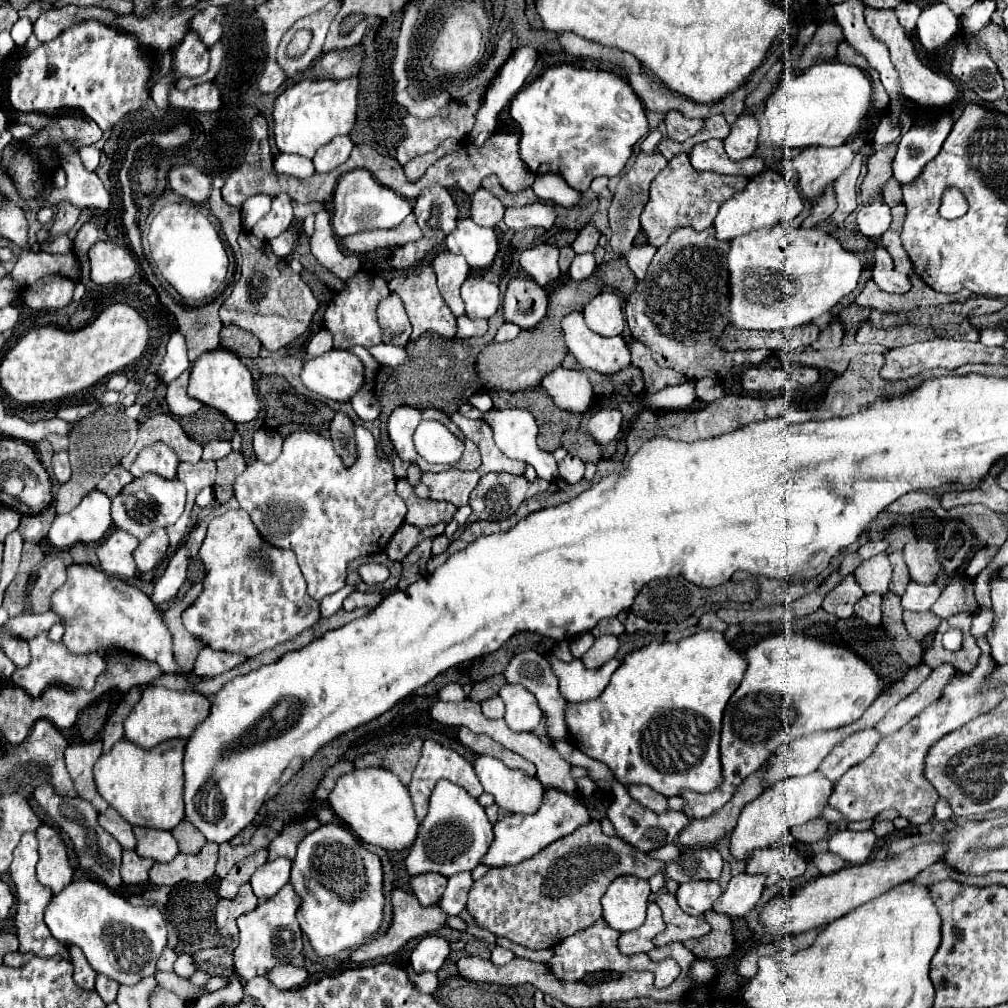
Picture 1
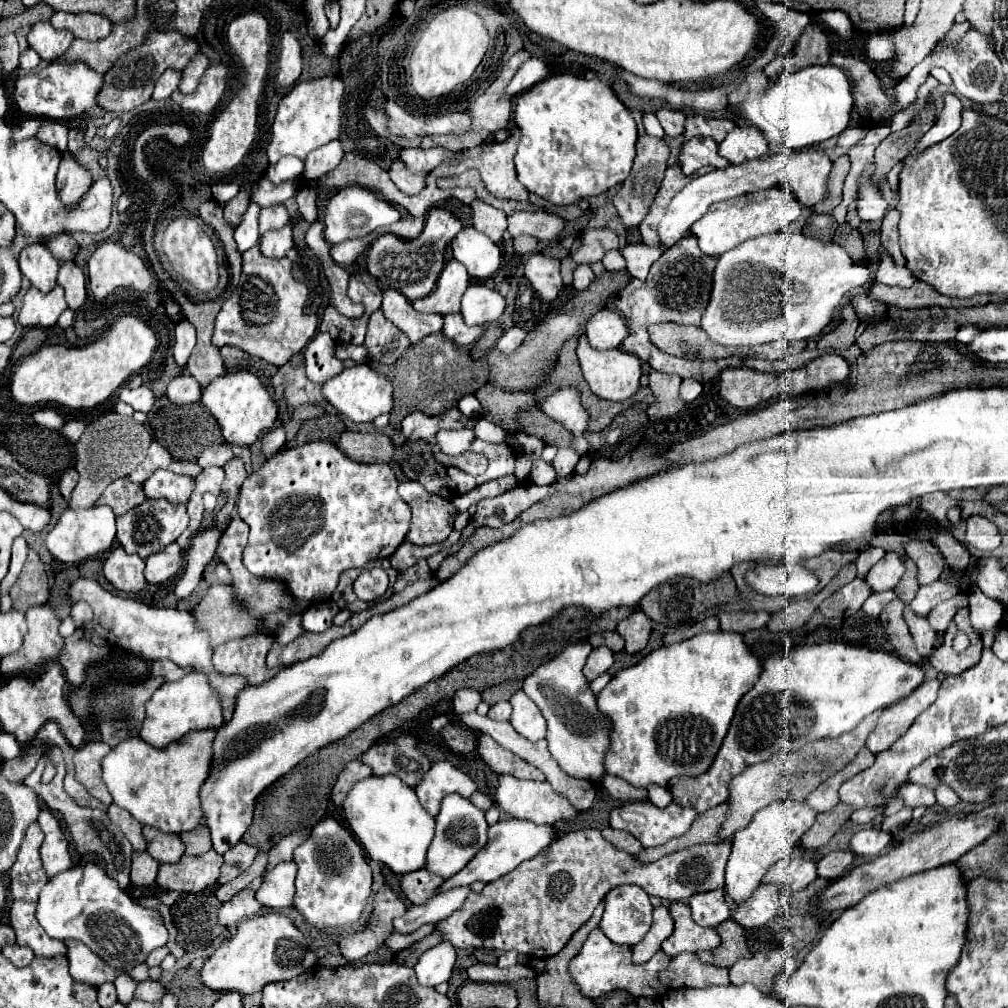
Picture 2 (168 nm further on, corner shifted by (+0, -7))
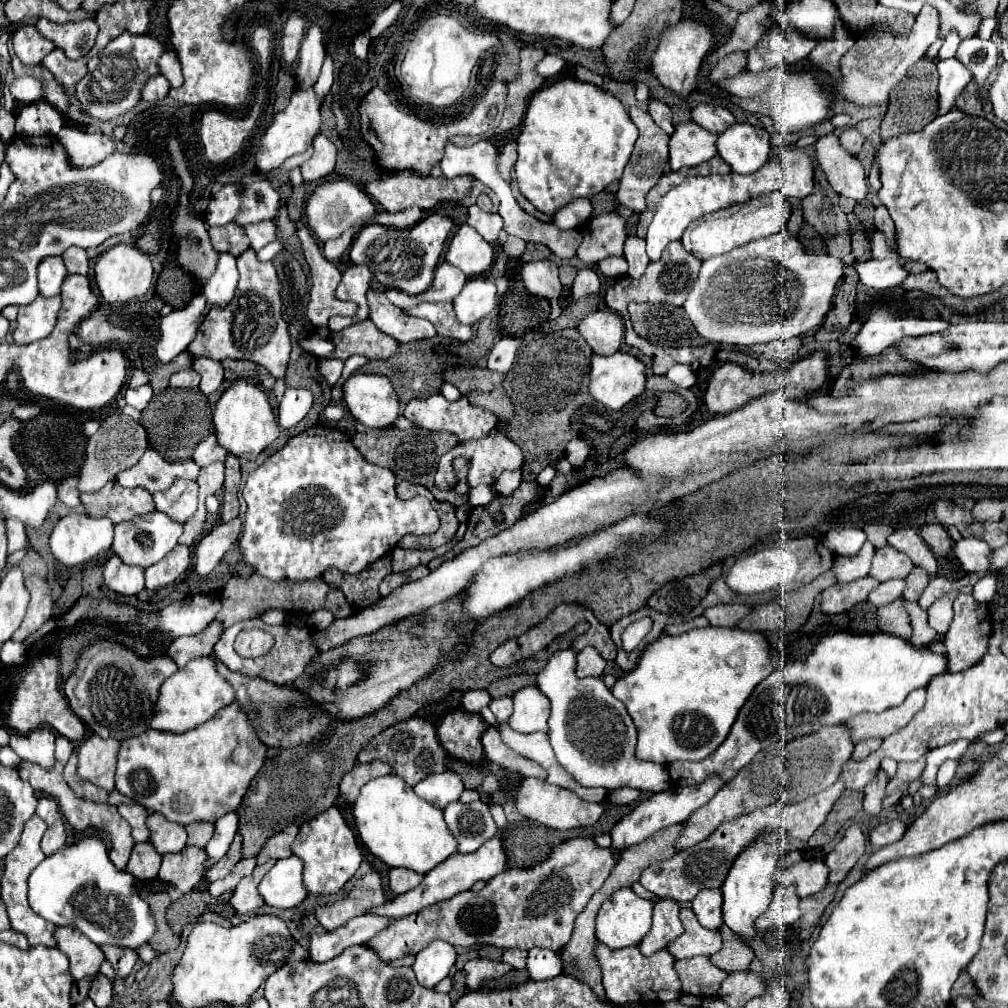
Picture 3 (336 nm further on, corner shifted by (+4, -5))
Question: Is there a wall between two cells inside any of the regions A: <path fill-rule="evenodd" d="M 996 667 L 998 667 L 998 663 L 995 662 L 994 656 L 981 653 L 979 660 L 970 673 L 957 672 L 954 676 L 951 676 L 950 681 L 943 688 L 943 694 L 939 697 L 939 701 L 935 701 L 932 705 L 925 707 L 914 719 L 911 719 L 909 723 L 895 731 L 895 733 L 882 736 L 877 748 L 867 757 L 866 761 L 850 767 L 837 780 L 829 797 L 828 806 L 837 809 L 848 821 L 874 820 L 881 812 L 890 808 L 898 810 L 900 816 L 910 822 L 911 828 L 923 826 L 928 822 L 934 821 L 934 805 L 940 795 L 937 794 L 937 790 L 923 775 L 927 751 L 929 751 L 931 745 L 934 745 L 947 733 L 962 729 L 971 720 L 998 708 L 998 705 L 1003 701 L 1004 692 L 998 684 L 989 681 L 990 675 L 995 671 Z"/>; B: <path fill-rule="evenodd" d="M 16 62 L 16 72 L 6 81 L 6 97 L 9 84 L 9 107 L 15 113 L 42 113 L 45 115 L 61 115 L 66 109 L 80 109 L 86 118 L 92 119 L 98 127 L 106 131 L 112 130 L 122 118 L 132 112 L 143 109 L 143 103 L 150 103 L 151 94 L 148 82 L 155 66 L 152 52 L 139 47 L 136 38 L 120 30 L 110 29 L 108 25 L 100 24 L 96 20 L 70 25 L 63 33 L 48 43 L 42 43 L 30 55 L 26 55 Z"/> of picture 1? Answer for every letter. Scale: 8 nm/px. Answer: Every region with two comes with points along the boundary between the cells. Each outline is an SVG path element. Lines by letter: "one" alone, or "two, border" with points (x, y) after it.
A: one
B: one

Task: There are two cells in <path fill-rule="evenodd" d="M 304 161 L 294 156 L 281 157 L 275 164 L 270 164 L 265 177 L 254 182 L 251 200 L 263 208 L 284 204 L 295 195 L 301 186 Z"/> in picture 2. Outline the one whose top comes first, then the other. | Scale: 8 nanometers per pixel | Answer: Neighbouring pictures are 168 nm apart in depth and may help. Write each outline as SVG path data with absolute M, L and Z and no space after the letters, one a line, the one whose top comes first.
M294 156L281 157L275 164L270 164L265 177L270 179L274 187L280 186L283 182L302 178L304 172L304 161Z
M262 177L259 181L254 182L251 200L256 201L261 209L284 204L288 198L294 197L299 186L301 186L301 178L290 179L274 187L270 179Z

